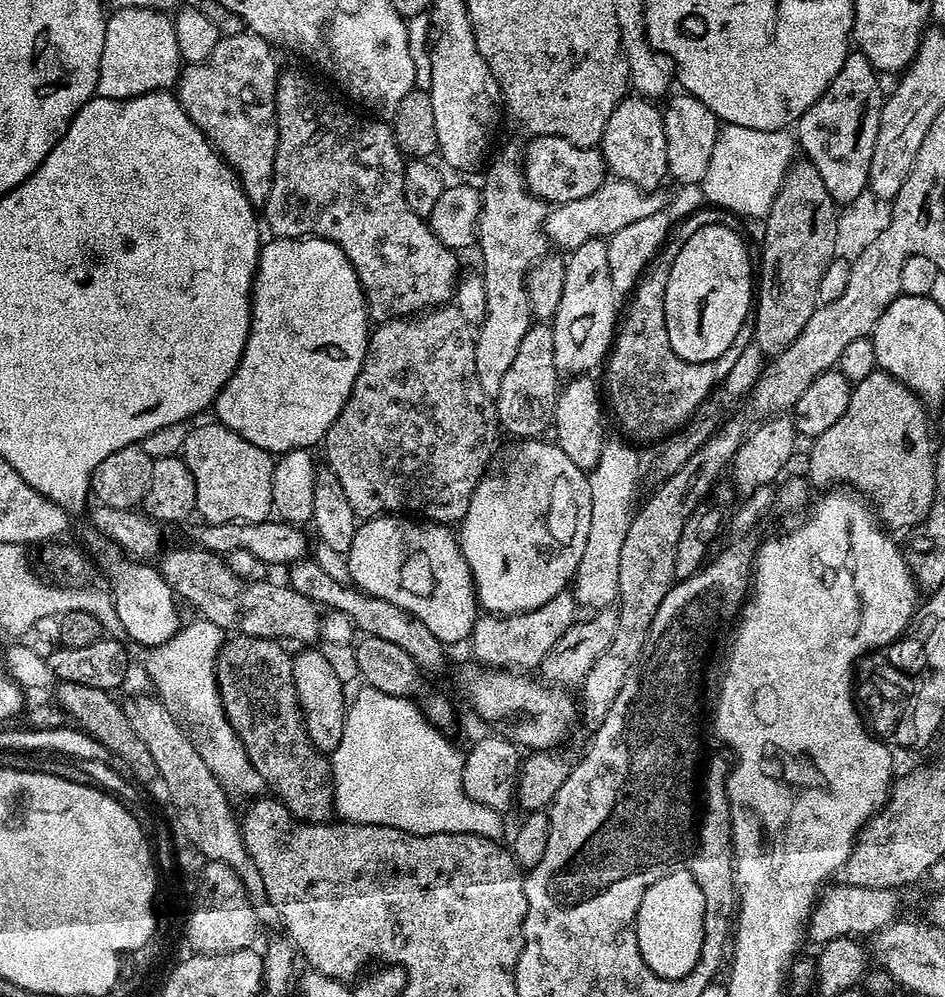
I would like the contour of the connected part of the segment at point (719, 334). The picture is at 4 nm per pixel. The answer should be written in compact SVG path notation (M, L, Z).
M724 224L702 226L678 250L674 264L670 266L665 292L666 328L670 343L678 357L686 362L710 362L730 348L738 330L750 317L754 308L754 265L749 256L750 248L744 245L736 228Z

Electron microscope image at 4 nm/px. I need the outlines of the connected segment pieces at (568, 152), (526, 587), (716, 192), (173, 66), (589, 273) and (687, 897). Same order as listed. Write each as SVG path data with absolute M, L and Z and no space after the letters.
M532 136L529 139L529 144L526 143L522 148L522 167L524 169L524 181L526 186L534 193L538 199L543 200L545 204L549 206L555 206L557 204L565 204L566 202L578 202L578 198L586 198L586 194L594 194L594 190L598 190L603 186L606 179L606 169L604 166L604 156L601 154L599 147L583 148L582 146L574 146L574 142L570 142L566 138L558 138L557 136Z
M524 438L508 452L504 465L495 472L489 471L474 490L474 498L470 498L470 510L466 510L464 519L458 525L460 549L472 571L472 580L476 583L476 598L479 607L485 613L498 616L513 616L519 612L533 612L538 606L550 602L559 592L565 591L573 583L578 562L582 562L582 554L586 550L586 534L590 534L590 486L585 469L574 466L566 454L554 442L547 444L544 438Z
M724 124L719 129L717 141L714 142L714 150L710 155L709 168L706 170L702 183L704 196L709 205L728 212L733 212L737 217L760 216L767 217L770 206L782 186L785 174L792 167L798 156L798 144L791 131L781 130L771 132L770 130L750 130L750 126L734 126Z
M116 8L113 13L107 17L96 95L129 100L175 85L182 71L182 61L171 19L163 11L146 8Z
M603 239L587 240L582 242L582 246L571 249L566 256L566 283L562 286L562 302L558 302L558 310L550 323L554 334L554 366L557 373L568 378L595 373L595 368L599 364L600 368L607 361L618 331L618 293L614 290L614 282L610 282L610 257L607 250L608 245Z
M691 871L662 877L646 890L636 915L636 937L643 960L659 977L681 980L701 954L705 928L705 898Z

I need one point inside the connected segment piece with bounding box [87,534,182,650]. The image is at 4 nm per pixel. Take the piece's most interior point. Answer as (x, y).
(146, 606)

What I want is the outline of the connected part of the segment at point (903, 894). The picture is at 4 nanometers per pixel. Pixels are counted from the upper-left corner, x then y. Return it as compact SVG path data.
M843 882L838 886L829 887L817 901L813 908L806 934L809 941L816 942L818 946L846 936L870 936L878 929L884 929L899 919L903 913L902 908L908 907L916 898L915 887L890 888L890 887L864 887L850 886Z

